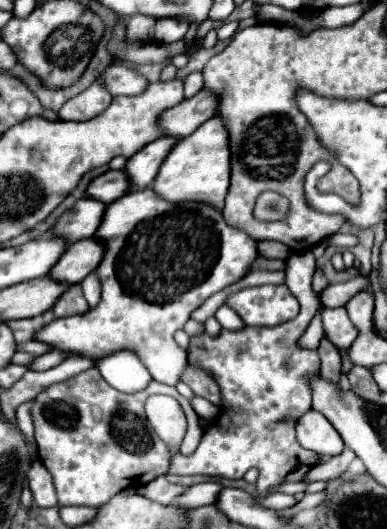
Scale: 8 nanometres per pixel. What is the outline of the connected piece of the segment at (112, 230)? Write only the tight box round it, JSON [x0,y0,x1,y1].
[38,188,258,386]

